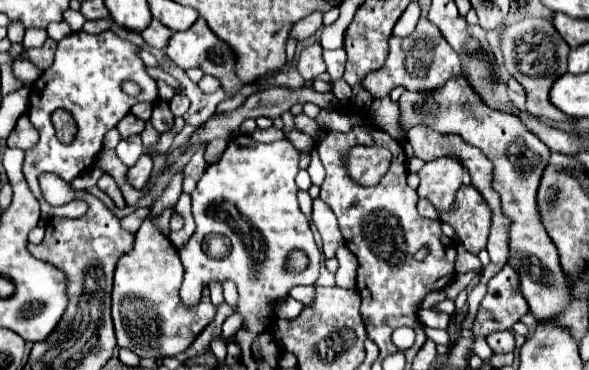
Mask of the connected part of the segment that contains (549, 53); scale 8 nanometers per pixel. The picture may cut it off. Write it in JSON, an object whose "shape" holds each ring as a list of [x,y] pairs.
{"shape":[[[523,19],[519,23],[507,25],[501,33],[503,43],[503,57],[505,57],[505,67],[511,77],[515,77],[527,93],[527,113],[531,115],[541,115],[551,121],[567,121],[569,117],[563,115],[557,107],[549,103],[549,89],[553,81],[567,71],[567,55],[569,55],[569,45],[557,35],[553,29],[551,21],[547,19]]]}

